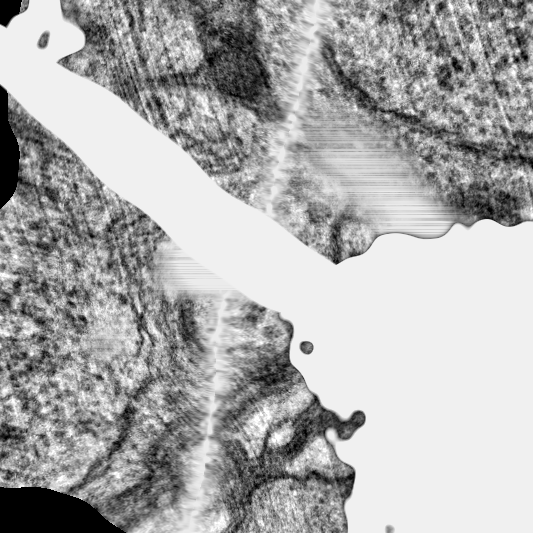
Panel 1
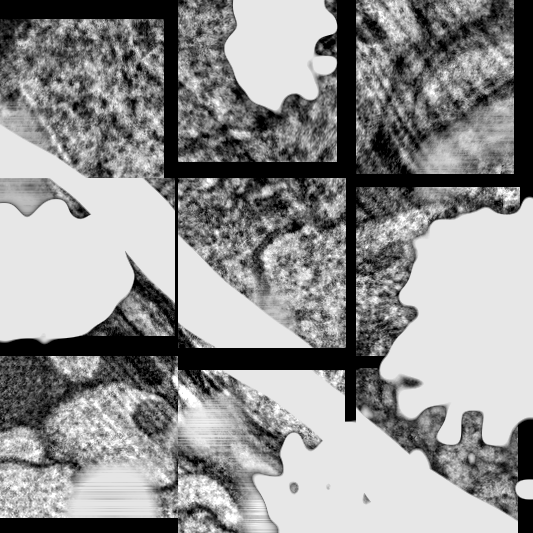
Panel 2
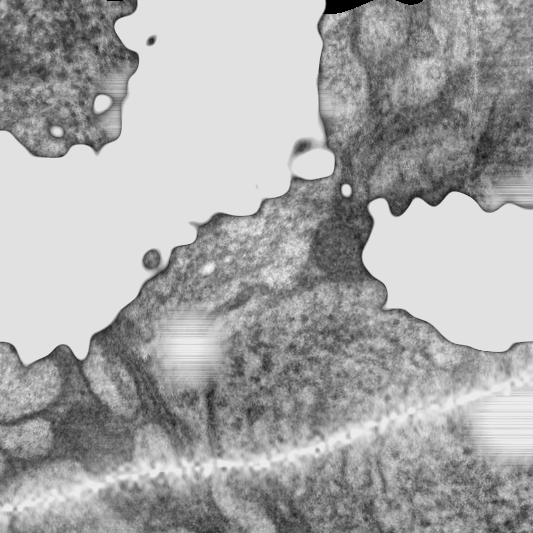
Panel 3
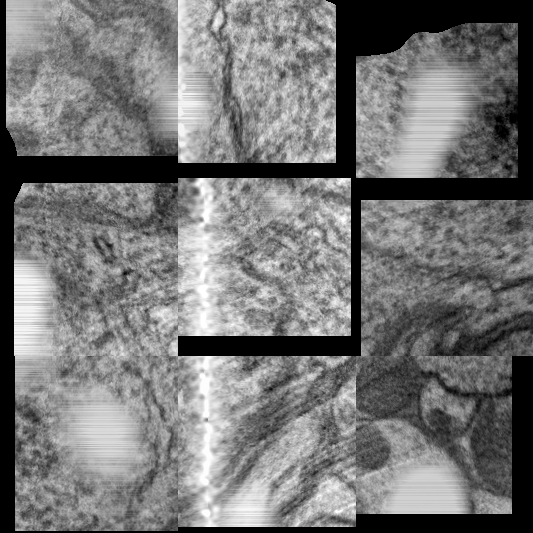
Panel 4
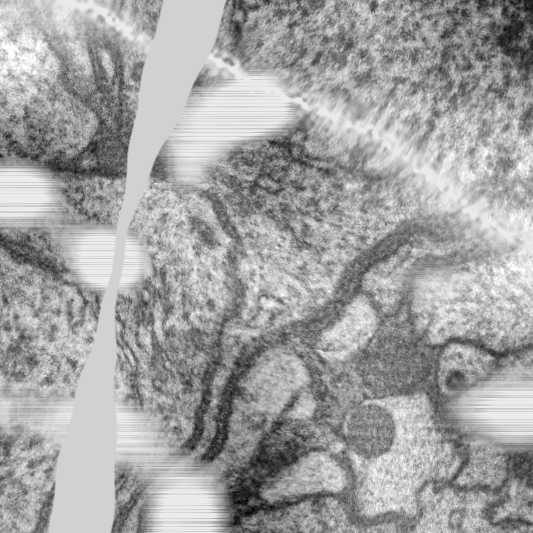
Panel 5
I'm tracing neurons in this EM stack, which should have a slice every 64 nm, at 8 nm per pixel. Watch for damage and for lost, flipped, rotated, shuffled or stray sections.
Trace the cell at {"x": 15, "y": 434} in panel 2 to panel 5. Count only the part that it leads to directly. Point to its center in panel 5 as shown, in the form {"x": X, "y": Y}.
{"x": 484, "y": 466}

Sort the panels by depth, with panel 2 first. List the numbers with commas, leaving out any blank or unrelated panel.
2, 3, 1, 4, 5

